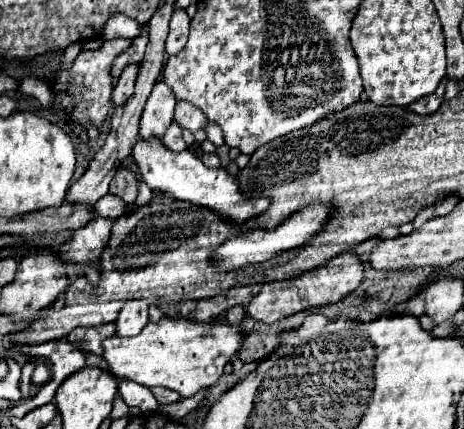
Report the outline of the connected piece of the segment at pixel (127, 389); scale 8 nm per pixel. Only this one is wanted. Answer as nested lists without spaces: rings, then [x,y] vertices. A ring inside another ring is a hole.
[[[119,383],[119,393],[129,407],[139,407],[143,413],[159,409],[159,403],[147,387],[137,387],[135,383]]]

